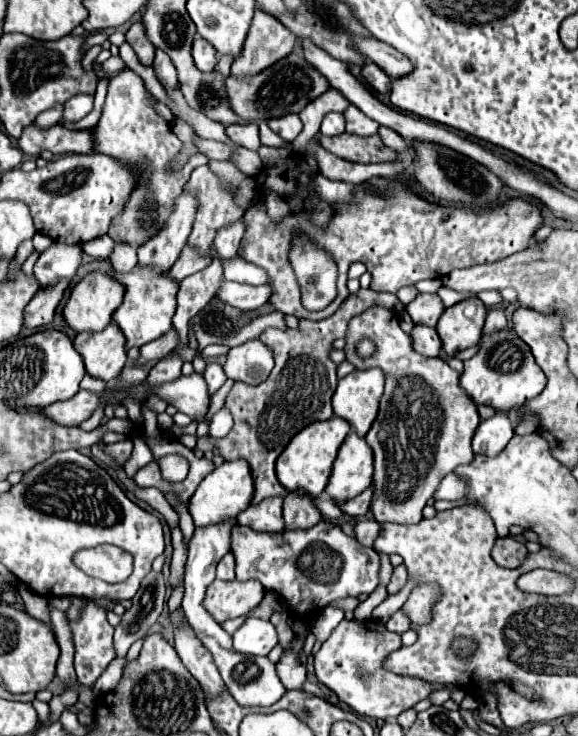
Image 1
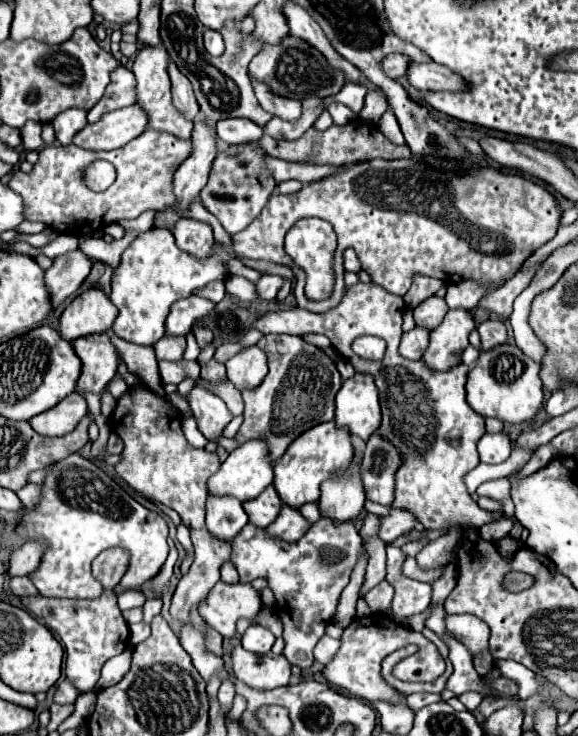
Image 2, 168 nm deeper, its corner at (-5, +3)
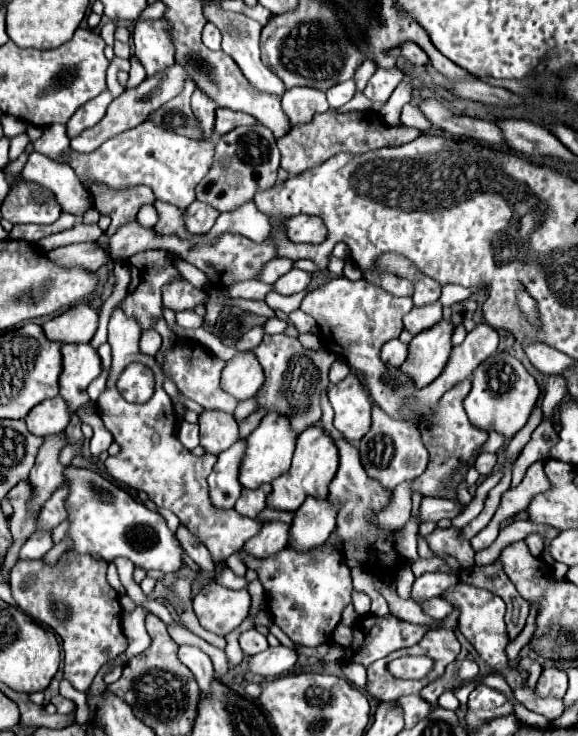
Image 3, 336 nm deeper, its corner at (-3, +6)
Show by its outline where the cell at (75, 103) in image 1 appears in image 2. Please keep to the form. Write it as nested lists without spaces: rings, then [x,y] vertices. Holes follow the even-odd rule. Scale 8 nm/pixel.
[[[69,108],[63,114],[57,114],[53,120],[55,132],[57,132],[57,142],[67,146],[71,144],[71,138],[87,124],[87,108]]]

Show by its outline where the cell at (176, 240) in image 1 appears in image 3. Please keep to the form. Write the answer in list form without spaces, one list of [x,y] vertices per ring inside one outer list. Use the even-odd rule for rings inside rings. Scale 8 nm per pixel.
[[[197,87],[195,93],[193,93],[193,97],[191,97],[191,107],[193,107],[195,117],[197,117],[199,123],[201,123],[201,129],[203,129],[203,133],[205,133],[205,139],[209,139],[211,133],[213,133],[217,103],[213,103],[213,99],[209,99],[209,97]]]

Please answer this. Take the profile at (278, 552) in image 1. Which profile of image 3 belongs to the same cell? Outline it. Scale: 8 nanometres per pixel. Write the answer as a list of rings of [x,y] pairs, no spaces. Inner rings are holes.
[[[285,547],[285,551],[279,551],[277,555],[271,555],[267,559],[255,559],[241,551],[241,559],[247,567],[257,571],[267,593],[267,605],[273,621],[285,635],[289,635],[293,643],[305,647],[329,643],[329,637],[341,621],[343,609],[351,603],[353,593],[349,567],[343,553],[321,551],[319,547],[307,553],[299,553]]]

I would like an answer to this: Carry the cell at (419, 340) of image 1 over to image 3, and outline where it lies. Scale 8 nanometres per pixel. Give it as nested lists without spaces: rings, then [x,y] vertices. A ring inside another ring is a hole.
[[[393,339],[389,343],[385,343],[381,347],[381,361],[391,365],[391,367],[399,367],[403,361],[405,361],[405,351],[407,351],[407,345],[401,343],[399,339]]]

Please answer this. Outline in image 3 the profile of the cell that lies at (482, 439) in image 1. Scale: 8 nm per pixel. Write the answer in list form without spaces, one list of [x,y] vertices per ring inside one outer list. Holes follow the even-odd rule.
[[[481,453],[473,467],[479,471],[481,477],[487,477],[491,473],[493,465],[495,465],[495,453]]]

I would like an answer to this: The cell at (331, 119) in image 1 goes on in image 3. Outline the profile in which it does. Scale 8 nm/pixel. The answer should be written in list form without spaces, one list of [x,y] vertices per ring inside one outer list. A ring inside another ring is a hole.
[[[349,79],[349,81],[343,81],[343,83],[337,83],[335,87],[331,87],[327,91],[327,101],[333,109],[339,109],[343,107],[347,101],[351,101],[355,95],[355,81]]]

